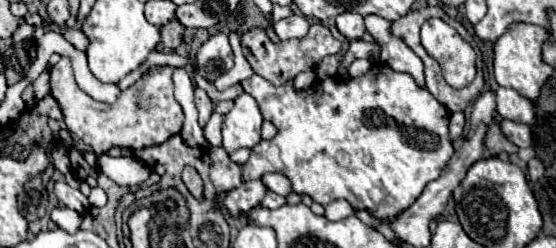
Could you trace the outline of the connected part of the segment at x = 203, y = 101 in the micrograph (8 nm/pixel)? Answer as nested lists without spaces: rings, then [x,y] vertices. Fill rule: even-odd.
[[[195,88],[195,106],[197,106],[197,110],[199,110],[199,126],[203,128],[203,126],[209,122],[209,118],[211,118],[213,102],[211,102],[211,98],[207,96],[207,92],[201,90],[201,88]]]

